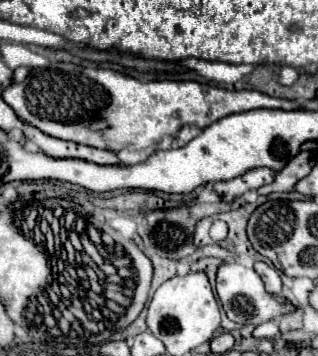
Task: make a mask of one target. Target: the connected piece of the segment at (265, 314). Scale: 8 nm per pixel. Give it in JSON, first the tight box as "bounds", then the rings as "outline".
{"bounds":[216,262,292,324],"outline":[[[224,262],[220,268],[218,268],[218,274],[216,274],[216,292],[218,292],[218,298],[224,306],[224,312],[230,320],[238,322],[238,324],[262,324],[262,322],[268,322],[280,314],[286,314],[292,310],[290,304],[286,302],[280,302],[278,298],[270,296],[266,290],[264,290],[264,284],[262,284],[262,278],[254,272],[254,268],[246,268],[238,262]]]}

